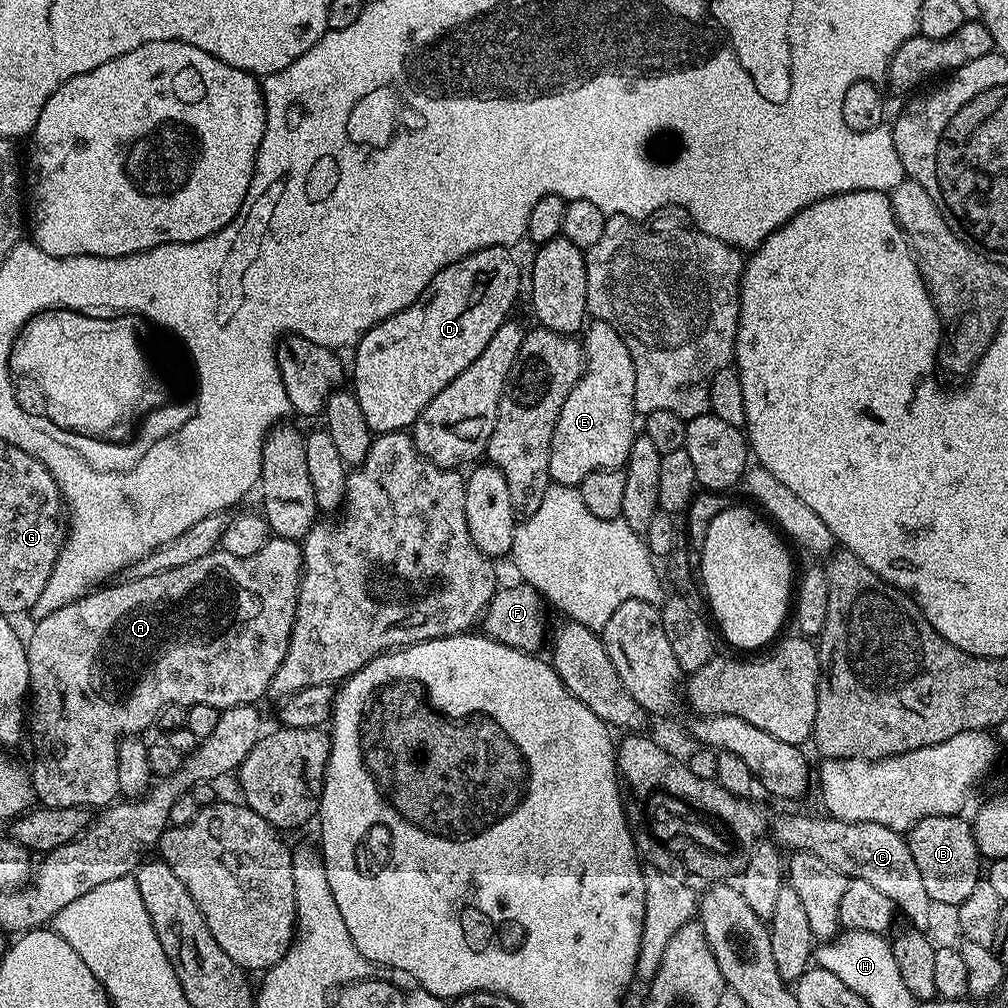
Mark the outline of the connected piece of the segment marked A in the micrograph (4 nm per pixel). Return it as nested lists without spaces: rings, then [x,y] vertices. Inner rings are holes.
[[[272,536],[256,554],[250,554],[246,558],[238,558],[223,550],[213,550],[186,566],[178,566],[178,570],[166,570],[162,574],[154,574],[137,580],[125,579],[124,584],[112,582],[107,586],[97,587],[87,596],[82,596],[50,614],[39,617],[35,621],[37,624],[33,626],[32,633],[26,636],[30,693],[30,711],[26,716],[26,732],[29,737],[32,735],[30,779],[32,789],[36,791],[36,800],[46,808],[74,806],[89,810],[103,809],[121,795],[118,784],[117,744],[123,737],[135,737],[142,733],[140,731],[143,728],[154,724],[157,717],[164,712],[163,708],[168,708],[171,704],[181,704],[180,708],[187,710],[193,704],[201,704],[223,710],[243,704],[256,704],[263,696],[267,697],[270,682],[274,674],[278,674],[278,666],[282,666],[282,658],[286,656],[288,649],[303,567],[304,555],[301,545],[295,540]]]

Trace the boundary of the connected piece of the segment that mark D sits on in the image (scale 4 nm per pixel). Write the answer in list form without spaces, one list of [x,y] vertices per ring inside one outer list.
[[[483,248],[450,266],[446,266],[422,290],[419,300],[406,310],[378,322],[354,346],[356,357],[350,364],[350,388],[356,394],[358,406],[366,417],[366,426],[374,434],[382,432],[402,432],[411,429],[416,419],[430,406],[430,402],[466,366],[486,350],[490,338],[513,315],[516,295],[520,292],[520,268],[508,248]]]

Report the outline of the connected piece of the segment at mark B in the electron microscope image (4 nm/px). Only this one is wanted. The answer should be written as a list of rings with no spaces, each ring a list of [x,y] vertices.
[[[960,814],[923,816],[906,833],[910,854],[914,854],[914,862],[918,862],[918,874],[922,874],[922,883],[926,885],[926,894],[936,906],[958,906],[966,902],[976,883],[982,879],[982,857],[972,835],[972,824],[962,817]]]

